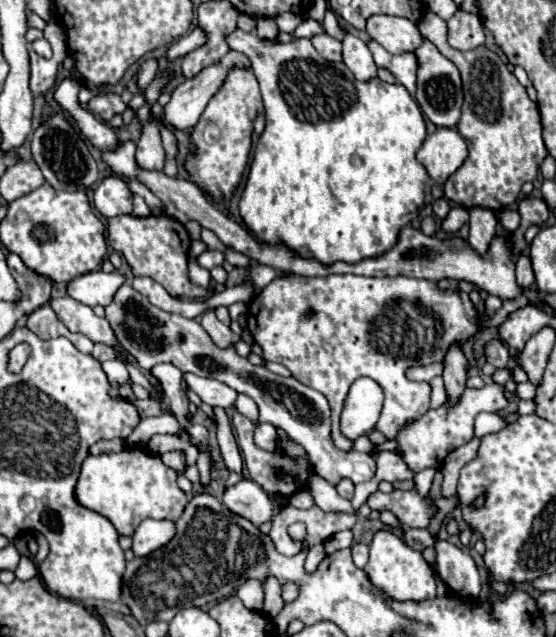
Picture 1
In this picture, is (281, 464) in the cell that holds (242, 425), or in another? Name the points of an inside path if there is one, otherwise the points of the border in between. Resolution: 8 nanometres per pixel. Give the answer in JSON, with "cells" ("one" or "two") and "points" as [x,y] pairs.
{"cells":"one","points":[[254,453]]}

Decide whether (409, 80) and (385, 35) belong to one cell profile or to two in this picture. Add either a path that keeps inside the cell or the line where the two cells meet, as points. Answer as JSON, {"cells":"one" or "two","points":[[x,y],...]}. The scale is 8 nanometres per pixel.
{"cells":"two","points":[[368,39],[378,42],[390,54],[415,52]]}

